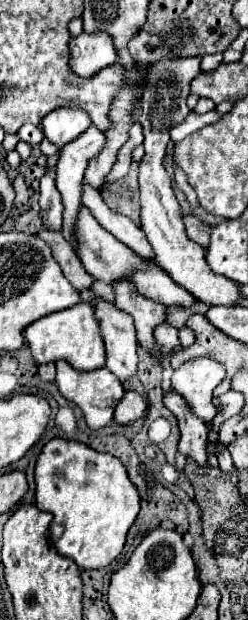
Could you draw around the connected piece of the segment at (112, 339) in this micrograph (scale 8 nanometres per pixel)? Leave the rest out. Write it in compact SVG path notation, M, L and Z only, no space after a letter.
M92 297L90 303L94 305L94 315L100 325L106 349L106 367L120 381L126 381L136 373L136 363L138 363L136 355L138 341L132 317L128 313L122 313L114 303L102 297Z

